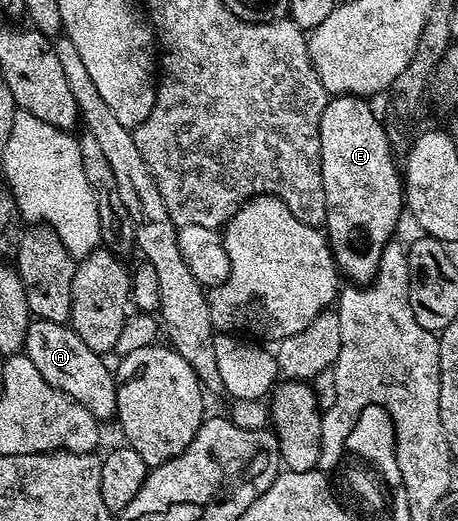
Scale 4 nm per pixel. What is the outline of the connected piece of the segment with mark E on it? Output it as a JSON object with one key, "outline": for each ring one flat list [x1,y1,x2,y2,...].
{"outline":[[335,96,328,101,325,112,321,116,321,128,319,135,321,136,321,176,325,184,325,204,327,205,327,220,325,223,325,233,328,242,331,244,331,255,335,257,335,265,344,275,347,274,352,283,367,284,375,277,377,268,381,264,381,256,385,252,387,243,396,237,395,225,399,222,399,213,404,213,405,210,405,182,401,177,401,170,395,167,395,158,393,147,390,140,387,138,387,132,384,123,379,123,377,115,371,111,370,101,364,100,359,96]]}

